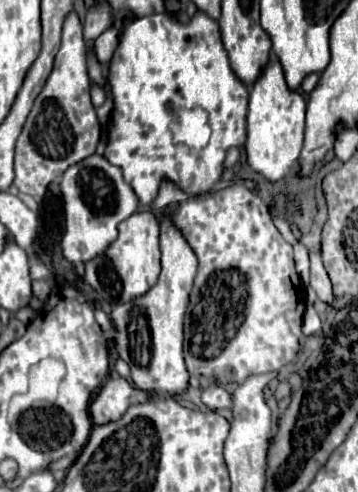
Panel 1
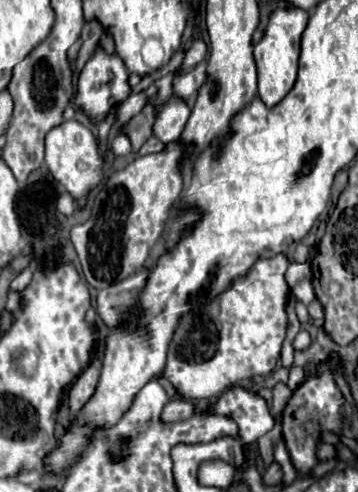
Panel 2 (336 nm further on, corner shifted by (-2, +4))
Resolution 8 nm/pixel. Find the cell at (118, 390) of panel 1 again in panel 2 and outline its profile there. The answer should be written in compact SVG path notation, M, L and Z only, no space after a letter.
M92 365L76 379L76 383L70 389L70 411L72 413L78 413L90 401L90 397L96 393L98 379L100 379L100 371Z

